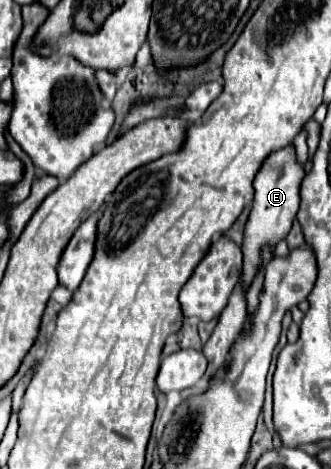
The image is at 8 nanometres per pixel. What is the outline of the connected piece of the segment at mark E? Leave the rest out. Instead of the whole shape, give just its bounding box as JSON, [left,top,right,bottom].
[244,145,304,289]

